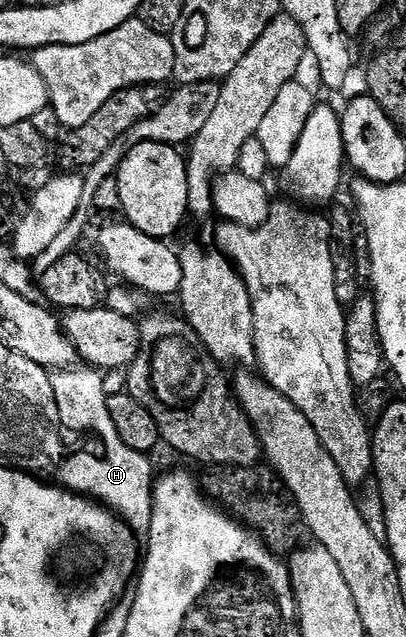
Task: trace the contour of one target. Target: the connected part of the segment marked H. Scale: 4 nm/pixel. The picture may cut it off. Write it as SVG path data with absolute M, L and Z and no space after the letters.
M78 365L73 369L58 369L50 376L56 403L60 409L63 428L74 431L95 431L102 438L98 455L82 451L62 460L56 472L57 482L65 490L87 496L101 506L110 508L135 536L149 536L150 522L154 512L154 484L156 474L147 456L136 449L128 449L112 425L112 413L108 413L108 396L120 395L126 391L126 371L103 372Z

